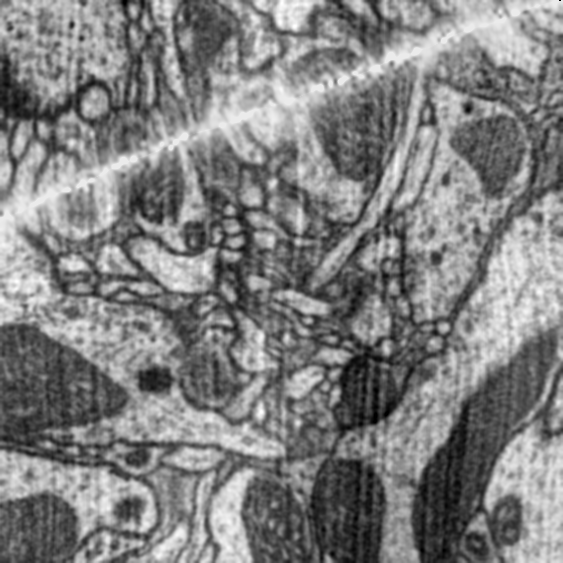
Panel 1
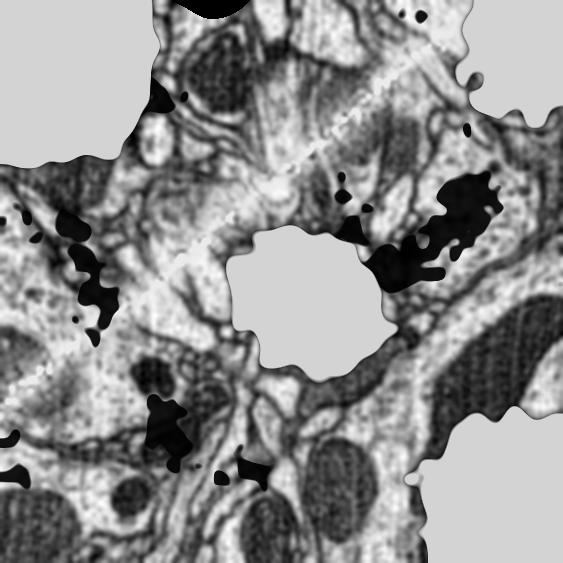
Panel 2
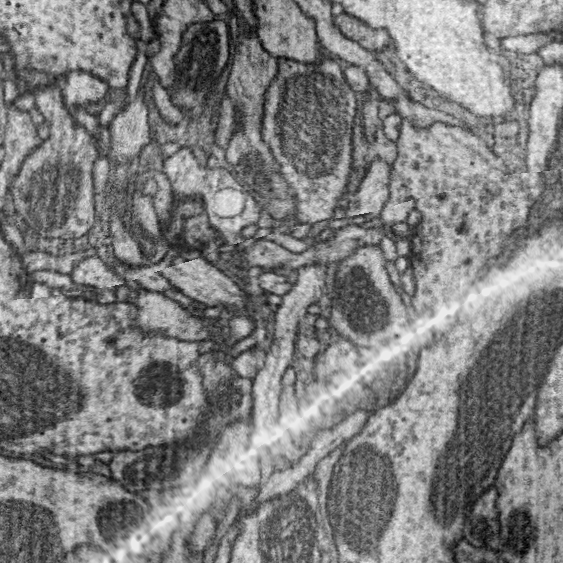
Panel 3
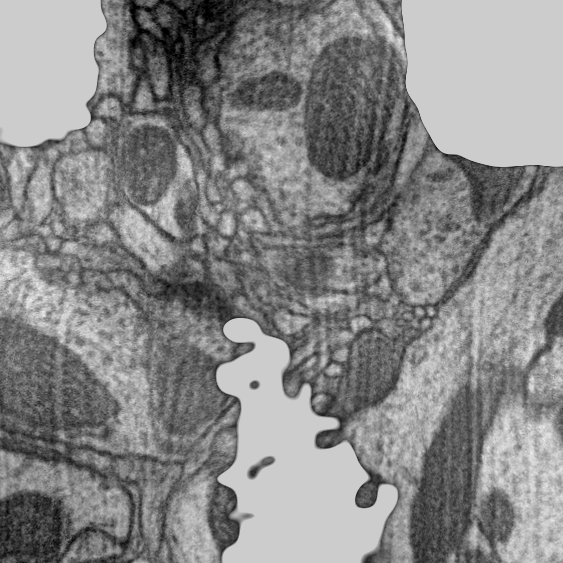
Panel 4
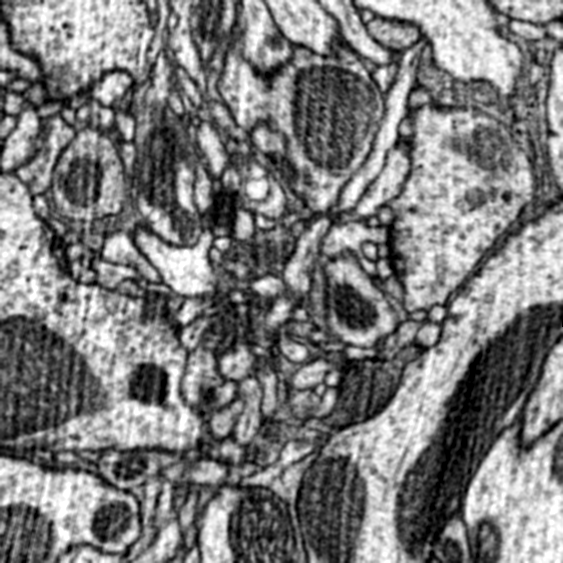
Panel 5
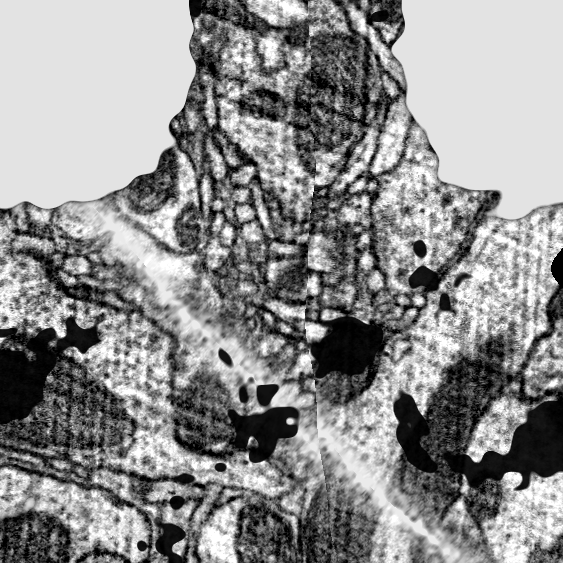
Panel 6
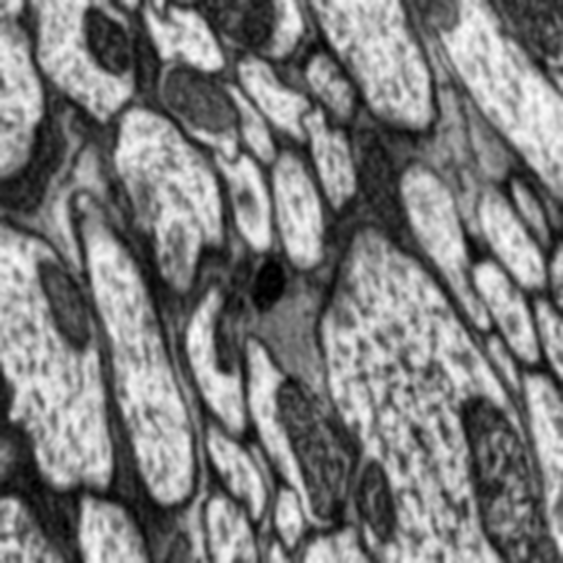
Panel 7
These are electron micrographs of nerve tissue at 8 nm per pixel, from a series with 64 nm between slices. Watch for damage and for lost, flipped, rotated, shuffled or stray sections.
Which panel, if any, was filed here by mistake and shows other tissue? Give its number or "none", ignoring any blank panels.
7

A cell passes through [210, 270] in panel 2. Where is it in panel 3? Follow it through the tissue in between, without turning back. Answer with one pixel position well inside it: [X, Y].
[192, 276]

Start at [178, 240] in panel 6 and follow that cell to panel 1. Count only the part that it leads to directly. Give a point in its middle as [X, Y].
[168, 205]

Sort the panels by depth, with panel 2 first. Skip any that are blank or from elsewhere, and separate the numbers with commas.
2, 3, 5, 1, 6, 4

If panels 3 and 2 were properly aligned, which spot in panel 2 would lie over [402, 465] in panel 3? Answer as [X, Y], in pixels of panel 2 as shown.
[374, 464]

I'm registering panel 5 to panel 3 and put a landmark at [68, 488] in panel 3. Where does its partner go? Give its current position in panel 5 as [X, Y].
[65, 494]

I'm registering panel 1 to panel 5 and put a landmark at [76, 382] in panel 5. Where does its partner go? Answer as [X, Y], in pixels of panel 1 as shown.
[81, 383]

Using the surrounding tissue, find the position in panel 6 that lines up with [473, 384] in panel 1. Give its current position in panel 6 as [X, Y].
[446, 357]

